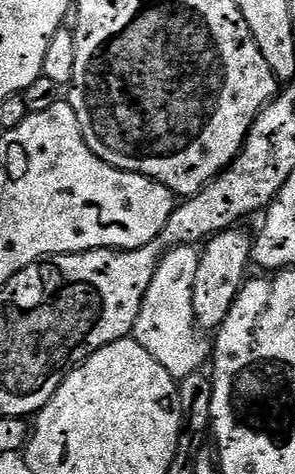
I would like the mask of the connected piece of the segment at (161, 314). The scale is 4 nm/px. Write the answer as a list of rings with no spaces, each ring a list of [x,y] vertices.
[[[194,246],[173,247],[164,254],[157,265],[157,273],[153,273],[153,281],[149,281],[133,332],[141,349],[145,349],[145,353],[149,353],[149,357],[153,357],[153,361],[162,365],[177,381],[200,370],[204,366],[202,363],[209,359],[208,340],[207,343],[203,340],[206,338],[195,326],[193,317],[193,277],[197,277],[198,264],[199,251]]]

